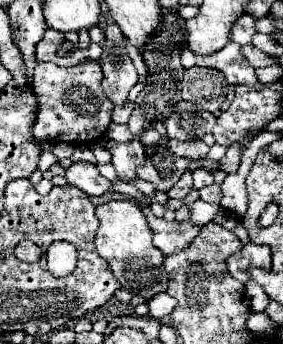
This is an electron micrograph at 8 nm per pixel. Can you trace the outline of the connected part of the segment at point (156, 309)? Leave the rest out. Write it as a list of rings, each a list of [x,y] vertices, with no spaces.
[[[163,292],[163,294],[157,294],[155,298],[151,298],[147,304],[149,304],[149,316],[161,322],[161,320],[169,318],[169,314],[173,312],[175,300]]]

